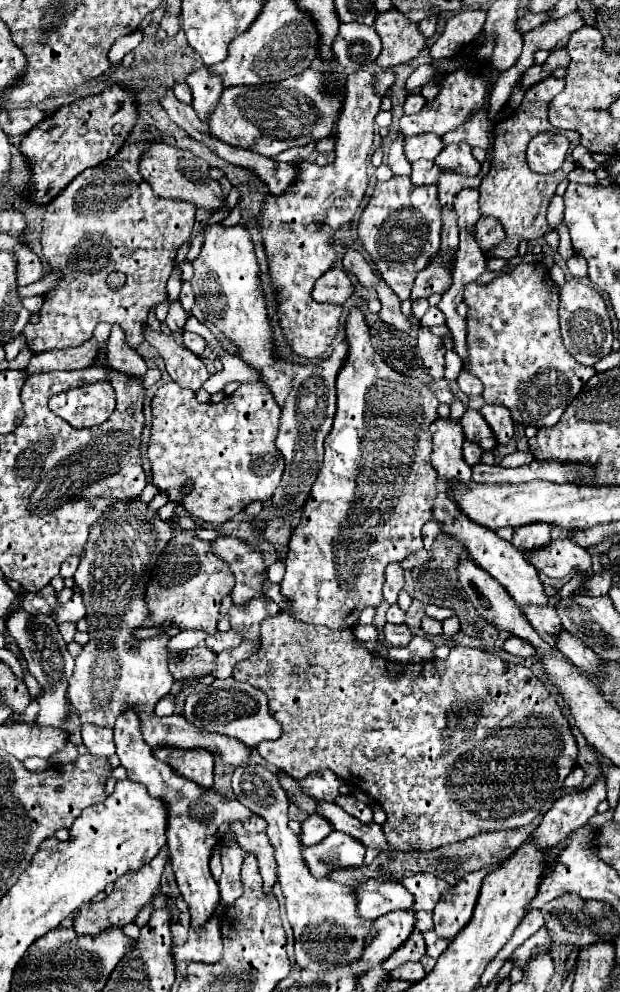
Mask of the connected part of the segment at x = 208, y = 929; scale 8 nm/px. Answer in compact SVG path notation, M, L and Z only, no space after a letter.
M212 918L204 922L200 930L190 928L188 942L184 946L174 947L176 962L206 962L214 964L222 960L222 938L220 938L220 920Z

